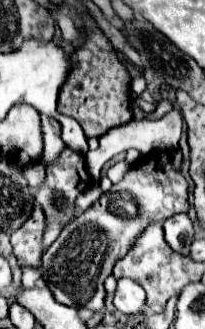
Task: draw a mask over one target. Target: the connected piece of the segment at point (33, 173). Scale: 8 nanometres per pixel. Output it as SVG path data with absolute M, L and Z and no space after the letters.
M41 162L23 168L23 176L31 188L38 188L43 183L45 173L45 166Z

